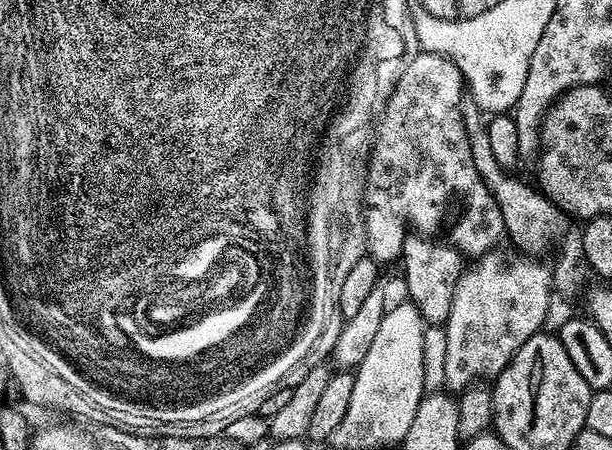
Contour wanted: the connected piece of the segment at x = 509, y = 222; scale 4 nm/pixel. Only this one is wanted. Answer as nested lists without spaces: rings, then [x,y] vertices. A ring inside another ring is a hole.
[[[471,99],[464,100],[463,104],[463,122],[465,131],[469,139],[469,151],[473,155],[473,167],[477,175],[485,183],[485,187],[495,196],[497,207],[501,211],[501,219],[506,236],[512,237],[516,241],[516,246],[527,247],[523,245],[543,245],[547,241],[547,233],[551,233],[559,225],[559,217],[555,203],[548,200],[546,196],[534,184],[526,185],[523,181],[518,181],[508,170],[497,163],[497,158],[493,156],[493,150],[489,144],[489,135],[485,124],[484,114],[478,105]]]

